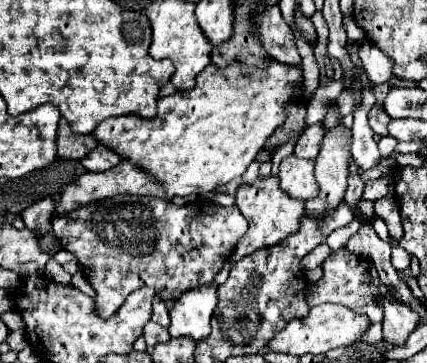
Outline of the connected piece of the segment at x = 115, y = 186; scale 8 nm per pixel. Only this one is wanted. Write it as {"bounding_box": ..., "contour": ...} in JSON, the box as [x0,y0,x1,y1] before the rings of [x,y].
{"bounding_box":[55,163,165,215],"contour":[[[119,163],[117,167],[105,171],[105,173],[83,173],[81,177],[75,179],[75,183],[69,183],[65,187],[65,191],[61,193],[61,201],[55,207],[55,215],[67,215],[73,213],[75,209],[89,205],[93,201],[103,201],[103,199],[111,199],[115,195],[145,195],[145,197],[163,197],[165,199],[165,191],[159,183],[155,183],[149,175],[145,175],[143,171],[139,171],[137,167],[133,167],[131,163]]]}

